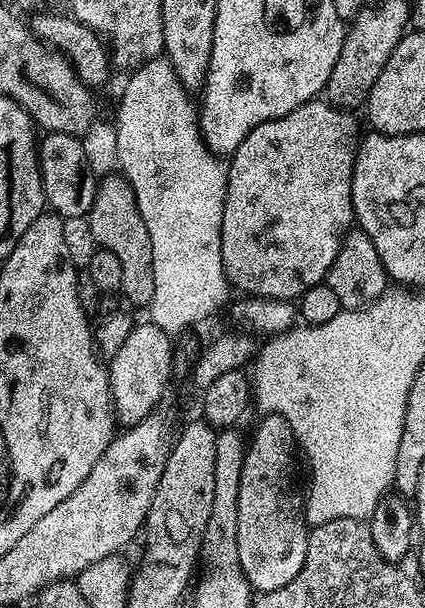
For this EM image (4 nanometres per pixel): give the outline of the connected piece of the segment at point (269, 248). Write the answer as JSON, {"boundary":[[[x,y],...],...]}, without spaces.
{"boundary":[[[314,99],[295,107],[287,115],[279,119],[271,119],[267,123],[259,123],[245,136],[243,143],[228,158],[227,191],[225,192],[225,206],[223,207],[223,227],[221,228],[221,250],[223,251],[223,267],[225,277],[234,290],[242,289],[242,294],[249,297],[262,297],[271,300],[296,302],[311,287],[322,284],[328,278],[329,268],[335,263],[335,255],[339,255],[341,238],[354,224],[353,200],[351,199],[351,179],[357,158],[357,147],[363,129],[357,126],[354,114],[348,109],[342,109],[325,99]]]}

